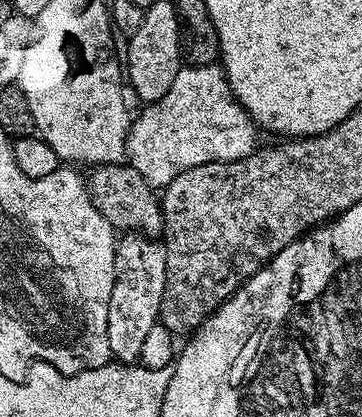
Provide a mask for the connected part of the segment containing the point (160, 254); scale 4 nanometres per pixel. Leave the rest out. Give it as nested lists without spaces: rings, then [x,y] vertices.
[[[128,232],[116,243],[114,256],[114,292],[110,292],[110,316],[106,316],[106,336],[110,336],[110,352],[113,359],[120,364],[136,364],[141,361],[140,353],[150,328],[159,323],[162,296],[166,292],[168,275],[168,253],[155,237],[143,232]]]

